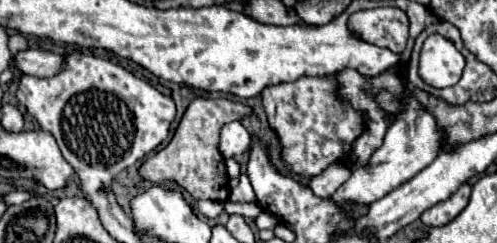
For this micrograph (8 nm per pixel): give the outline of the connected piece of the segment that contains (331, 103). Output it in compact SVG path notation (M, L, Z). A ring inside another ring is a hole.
M299 78L295 82L269 86L263 90L263 108L269 126L281 142L281 158L289 172L297 176L317 176L329 164L347 164L353 142L363 134L365 120L347 100L337 96L339 84L333 78Z

